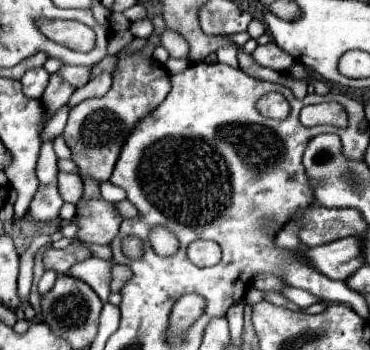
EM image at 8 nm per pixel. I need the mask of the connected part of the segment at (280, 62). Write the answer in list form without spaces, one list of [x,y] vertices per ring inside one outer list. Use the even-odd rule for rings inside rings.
[[[274,42],[266,44],[266,46],[258,46],[252,54],[252,58],[264,66],[264,68],[272,68],[272,70],[278,70],[278,72],[288,72],[294,64],[292,56],[288,56],[284,50],[280,50]]]

